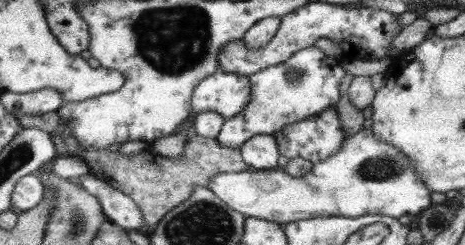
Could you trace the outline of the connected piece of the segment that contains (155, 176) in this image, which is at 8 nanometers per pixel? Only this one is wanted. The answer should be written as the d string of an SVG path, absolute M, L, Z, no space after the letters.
M57 111L35 116L21 113L16 119L23 128L43 130L49 135L55 132L61 134L67 153L83 158L93 176L126 193L138 205L146 225L151 227L154 227L170 209L185 201L193 193L194 185L208 188L209 178L213 174L242 172L249 169L239 147L223 147L213 137L190 133L184 145L183 155L178 159L163 157L147 147L135 155L124 155L120 150L111 152L108 148L82 147L74 139L69 122L63 122Z

